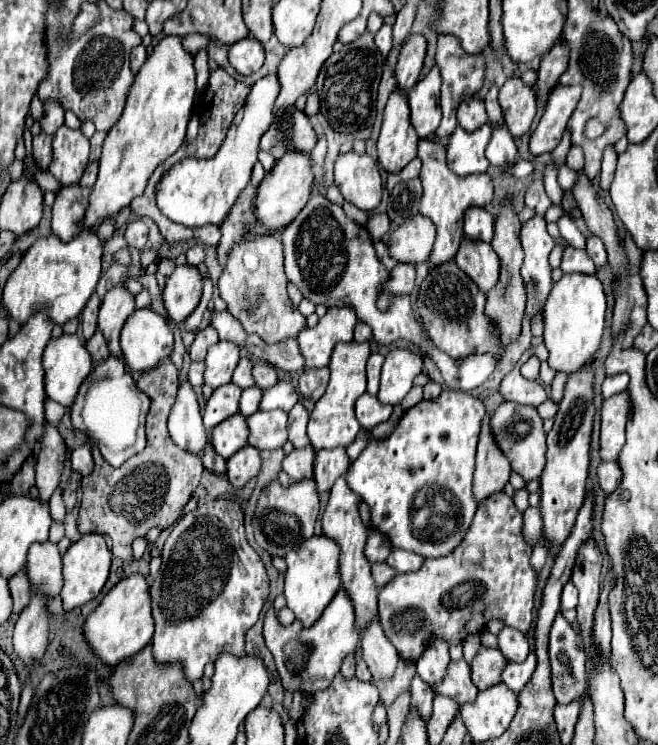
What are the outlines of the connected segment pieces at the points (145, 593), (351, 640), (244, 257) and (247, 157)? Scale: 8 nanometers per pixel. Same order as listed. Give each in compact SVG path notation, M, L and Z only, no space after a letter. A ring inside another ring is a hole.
M133 574L133 576L127 576L121 582L117 582L105 594L101 604L85 618L85 622L83 622L83 636L85 636L87 644L89 644L89 648L93 650L93 654L99 656L101 662L107 664L107 666L115 666L121 660L125 660L125 658L137 654L139 650L143 650L153 638L153 616L151 616L151 598L149 598L149 584L147 584L147 580L141 574Z
M343 590L337 592L337 596L333 598L333 602L325 608L323 616L311 626L311 628L303 628L297 620L289 626L283 626L275 614L273 614L273 606L267 610L265 614L265 622L263 622L263 636L265 636L265 644L269 648L269 652L273 654L277 672L281 676L283 688L285 692L303 692L303 694L313 694L317 690L325 690L331 680L335 678L335 674L341 668L341 662L347 654L355 652L357 642L359 642L359 632L355 626L355 614L353 614L353 604L349 602L347 594ZM289 640L301 640L307 646L307 654L303 660L303 666L299 664L291 664L291 662L283 662L283 646Z
M245 230L243 238L233 244L217 286L221 298L227 302L227 310L241 322L243 330L259 334L265 342L275 344L297 338L305 328L305 316L285 294L287 276L283 270L283 242L277 234L251 234Z
M267 74L265 78L257 80L251 88L245 106L237 112L233 130L229 130L221 150L213 158L185 158L165 174L157 188L157 206L169 220L187 228L201 228L205 224L219 226L227 220L239 194L251 180L251 172L259 152L259 138L273 122L271 110L277 94L277 74Z

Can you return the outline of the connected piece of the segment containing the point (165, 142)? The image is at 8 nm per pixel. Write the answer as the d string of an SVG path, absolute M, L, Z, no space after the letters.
M165 36L135 76L125 110L103 144L99 176L81 222L87 230L95 230L103 220L115 218L133 198L141 196L155 168L175 154L185 140L195 100L195 68L193 56L183 50L181 40L179 36Z

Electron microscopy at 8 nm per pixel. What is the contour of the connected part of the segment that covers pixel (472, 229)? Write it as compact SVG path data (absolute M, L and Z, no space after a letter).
M473 206L473 208L465 210L465 236L473 238L473 240L491 242L493 222L495 222L495 218L485 208Z

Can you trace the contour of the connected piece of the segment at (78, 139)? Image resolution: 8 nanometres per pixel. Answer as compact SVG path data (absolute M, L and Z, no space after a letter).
M61 126L53 136L53 158L49 172L63 184L69 186L79 182L89 158L89 140L81 130Z

